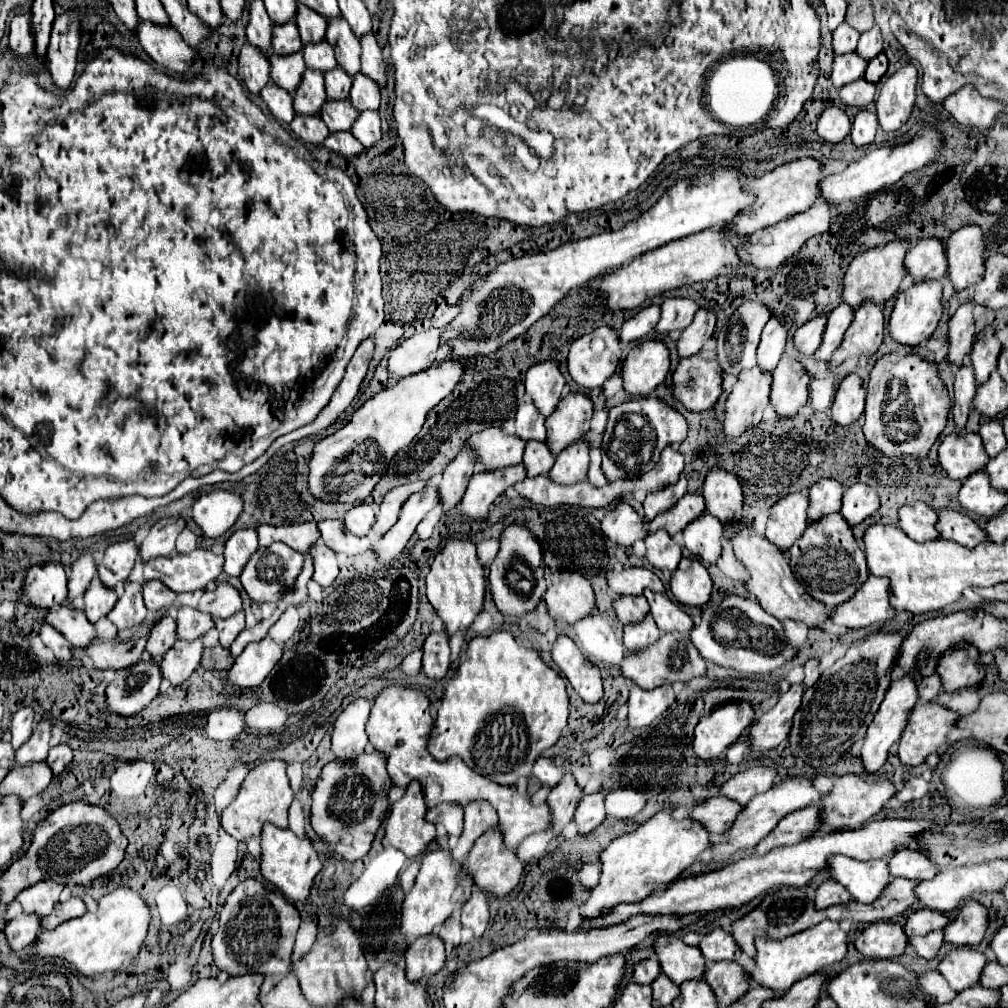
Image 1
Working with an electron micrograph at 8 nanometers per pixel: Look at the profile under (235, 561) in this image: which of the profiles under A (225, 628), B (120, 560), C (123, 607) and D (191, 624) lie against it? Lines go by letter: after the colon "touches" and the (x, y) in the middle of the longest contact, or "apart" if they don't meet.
A: apart
B: apart
C: apart
D: apart

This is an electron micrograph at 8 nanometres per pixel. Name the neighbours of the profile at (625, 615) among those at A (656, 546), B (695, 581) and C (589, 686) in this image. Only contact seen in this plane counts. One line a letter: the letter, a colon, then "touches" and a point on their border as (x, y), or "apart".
A: apart
B: apart
C: apart

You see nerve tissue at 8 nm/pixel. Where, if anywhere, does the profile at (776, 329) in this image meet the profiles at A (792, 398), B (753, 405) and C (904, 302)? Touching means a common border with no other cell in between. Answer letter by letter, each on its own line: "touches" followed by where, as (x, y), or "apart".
A: touches (777, 362)
B: touches (763, 370)
C: apart

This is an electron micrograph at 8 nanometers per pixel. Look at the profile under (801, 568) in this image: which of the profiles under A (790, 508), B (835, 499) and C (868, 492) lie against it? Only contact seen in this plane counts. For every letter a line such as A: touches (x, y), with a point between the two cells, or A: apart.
A: touches (798, 537)
B: touches (823, 516)
C: touches (845, 518)

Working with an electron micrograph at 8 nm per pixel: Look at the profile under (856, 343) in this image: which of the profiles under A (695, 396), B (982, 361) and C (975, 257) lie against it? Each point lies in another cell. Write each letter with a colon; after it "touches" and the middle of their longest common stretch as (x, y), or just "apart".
A: apart
B: apart
C: apart

